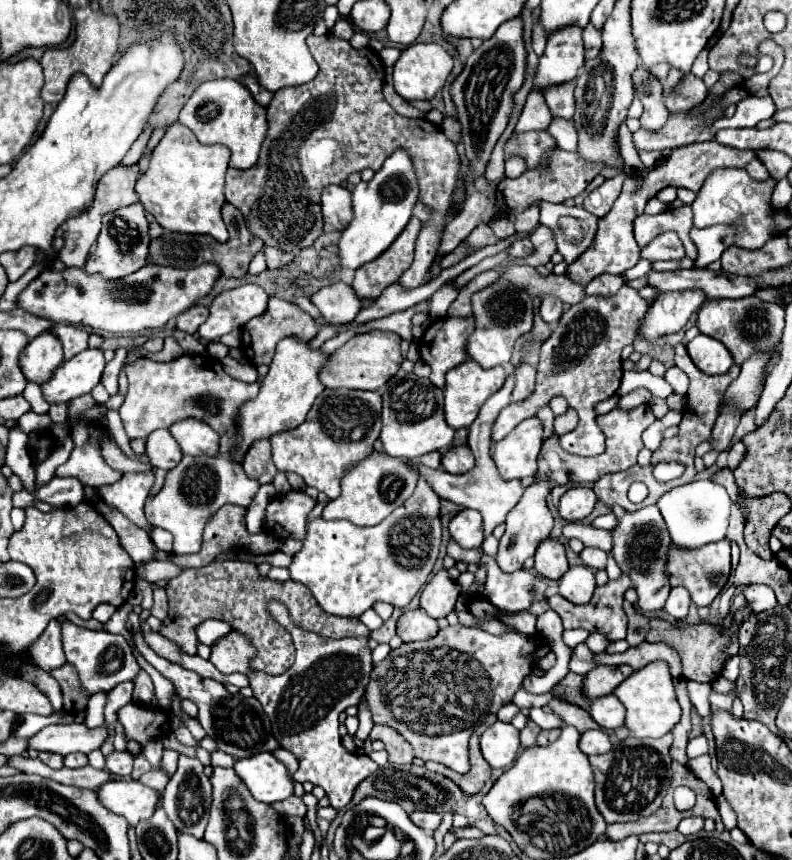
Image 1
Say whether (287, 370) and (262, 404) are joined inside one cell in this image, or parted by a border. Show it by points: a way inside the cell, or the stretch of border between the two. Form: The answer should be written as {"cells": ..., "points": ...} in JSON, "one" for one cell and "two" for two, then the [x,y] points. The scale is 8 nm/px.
{"cells":"one","points":[[270,387]]}

